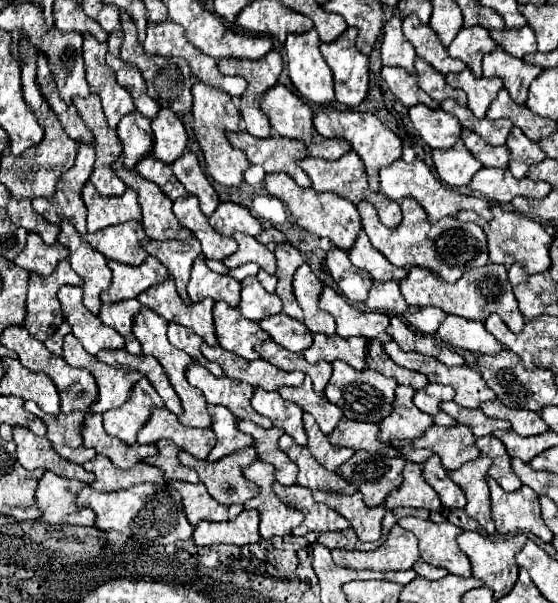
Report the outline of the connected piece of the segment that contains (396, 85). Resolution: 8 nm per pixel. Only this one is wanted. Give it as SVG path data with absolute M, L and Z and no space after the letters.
M384 66L380 74L382 74L384 82L388 84L388 88L392 90L392 94L394 94L396 98L400 98L406 108L410 108L410 106L414 106L414 104L426 104L426 106L430 106L430 108L438 108L438 106L440 106L438 102L434 102L434 100L418 86L418 78L416 78L416 76L410 76L406 70Z

